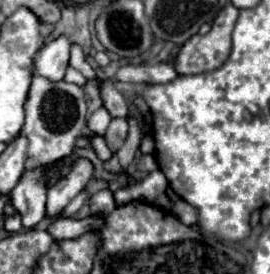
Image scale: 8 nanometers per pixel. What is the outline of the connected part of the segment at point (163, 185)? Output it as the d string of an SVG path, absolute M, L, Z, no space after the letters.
M153 170L143 182L129 186L129 188L119 188L115 192L115 200L117 204L127 204L129 200L145 200L145 202L153 202L161 192L167 190L167 180L165 174L161 170Z

